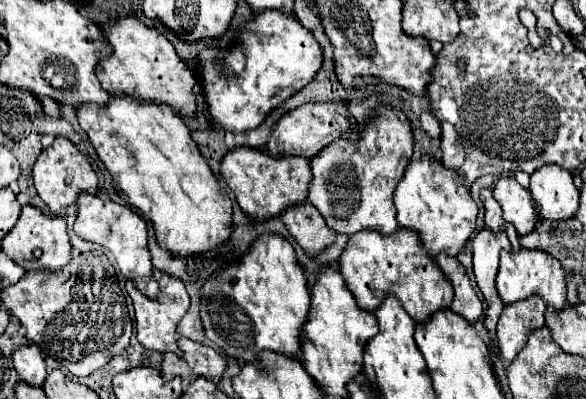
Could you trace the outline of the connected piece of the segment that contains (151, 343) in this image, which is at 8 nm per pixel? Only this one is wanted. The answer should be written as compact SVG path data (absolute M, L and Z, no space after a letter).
M158 270L153 271L153 278L159 284L159 296L156 300L150 300L146 298L136 286L134 282L126 282L126 288L128 288L128 294L132 298L132 304L134 304L134 312L136 312L136 338L138 342L148 348L148 350L158 350L158 352L174 352L174 354L180 354L178 350L178 344L176 344L176 326L178 322L182 320L182 316L186 314L188 306L190 306L190 298L188 298L188 292L185 290L185 284L182 280L174 278L166 273Z

